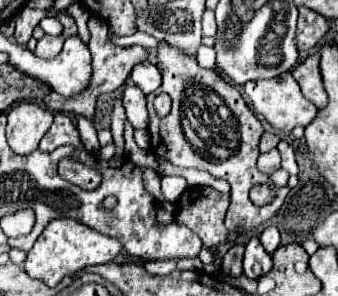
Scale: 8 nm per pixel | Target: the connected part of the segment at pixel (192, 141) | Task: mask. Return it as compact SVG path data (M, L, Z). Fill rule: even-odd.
M161 44L159 46L157 68L161 70L163 84L161 84L161 88L155 90L155 94L147 96L147 108L149 108L149 118L151 118L149 120L149 132L151 132L151 136L155 136L155 148L153 148L155 154L159 158L167 158L173 166L205 170L211 176L223 178L225 182L229 182L229 186L231 186L231 192L229 192L231 194L231 202L229 202L229 210L227 210L227 216L225 216L227 230L231 230L231 232L235 230L239 234L247 234L247 232L255 230L259 224L271 220L277 214L277 210L283 206L283 202L287 198L287 192L289 192L289 186L277 188L277 198L269 206L259 208L259 206L255 206L249 200L249 190L255 184L263 184L263 182L271 184L271 176L257 170L257 158L259 158L259 148L257 146L259 146L259 138L263 136L263 124L259 122L257 116L251 114L251 110L247 108L241 92L233 84L227 84L223 78L219 78L215 70L199 68L195 58L183 56L181 52L177 52L177 48L169 48L169 44ZM159 92L167 92L173 98L173 110L165 118L159 118L155 114L155 108L153 108L153 98Z

